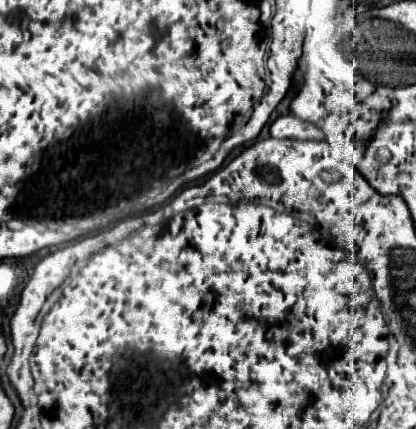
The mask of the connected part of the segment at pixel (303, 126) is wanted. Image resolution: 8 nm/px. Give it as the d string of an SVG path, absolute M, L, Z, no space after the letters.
M293 114L279 116L271 124L269 134L273 138L291 138L291 140L325 140L325 134L315 124L299 120Z

